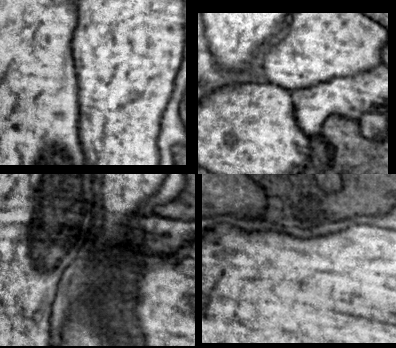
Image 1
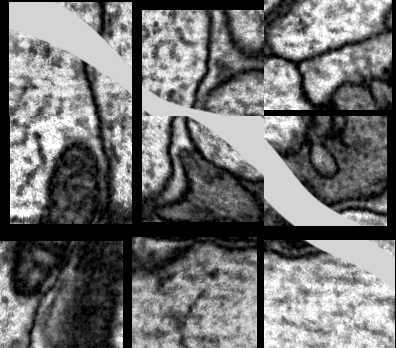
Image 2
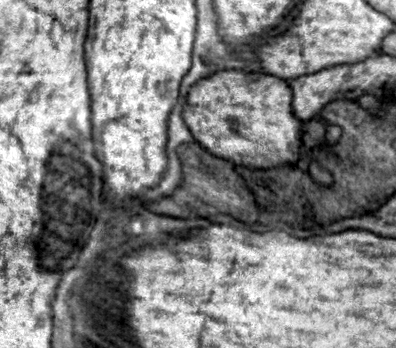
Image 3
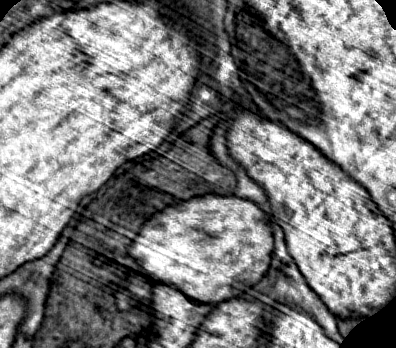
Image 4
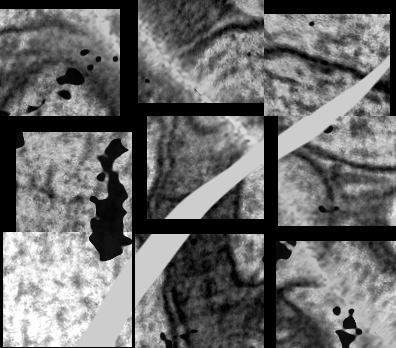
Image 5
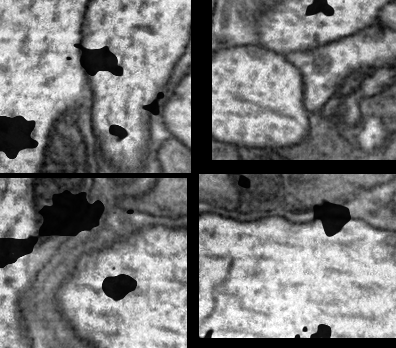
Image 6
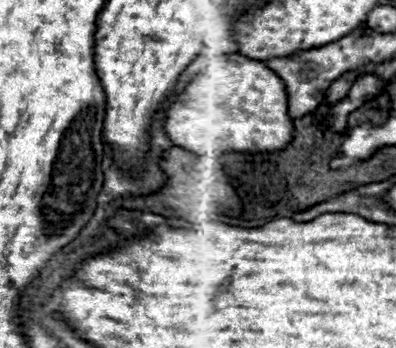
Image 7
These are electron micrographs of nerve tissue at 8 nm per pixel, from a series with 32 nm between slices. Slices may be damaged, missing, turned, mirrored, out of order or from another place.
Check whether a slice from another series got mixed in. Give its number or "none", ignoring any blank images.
none

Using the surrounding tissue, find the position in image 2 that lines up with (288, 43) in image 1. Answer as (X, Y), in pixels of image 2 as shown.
(297, 15)

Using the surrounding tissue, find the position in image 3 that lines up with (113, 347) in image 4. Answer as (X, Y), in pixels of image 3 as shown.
(374, 108)

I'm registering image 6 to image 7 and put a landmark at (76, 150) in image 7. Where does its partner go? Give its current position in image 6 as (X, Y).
(67, 140)

